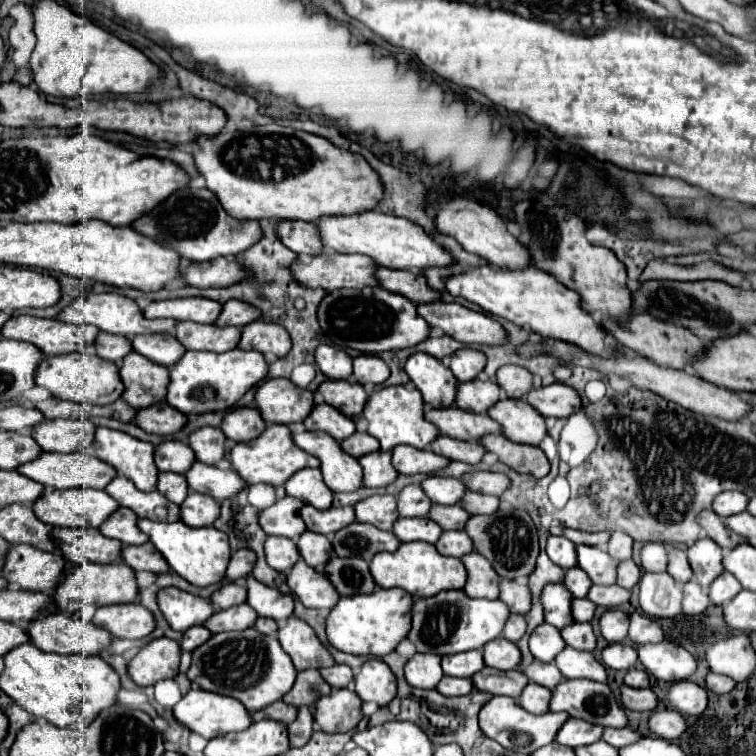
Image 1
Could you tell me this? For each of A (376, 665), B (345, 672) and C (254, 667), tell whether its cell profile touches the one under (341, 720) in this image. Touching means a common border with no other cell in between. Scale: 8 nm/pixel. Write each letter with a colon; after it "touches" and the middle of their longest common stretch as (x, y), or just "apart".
A: touches (356, 694)
B: touches (341, 687)
C: apart

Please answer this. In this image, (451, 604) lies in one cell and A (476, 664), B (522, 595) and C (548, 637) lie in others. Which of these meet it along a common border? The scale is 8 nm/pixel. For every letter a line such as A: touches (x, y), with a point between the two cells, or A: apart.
A: touches (460, 653)
B: touches (505, 604)
C: apart

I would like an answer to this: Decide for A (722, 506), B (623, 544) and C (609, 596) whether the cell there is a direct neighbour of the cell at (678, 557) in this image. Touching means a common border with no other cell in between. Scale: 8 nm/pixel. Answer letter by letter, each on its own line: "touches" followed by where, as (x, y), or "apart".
A: apart
B: apart
C: apart

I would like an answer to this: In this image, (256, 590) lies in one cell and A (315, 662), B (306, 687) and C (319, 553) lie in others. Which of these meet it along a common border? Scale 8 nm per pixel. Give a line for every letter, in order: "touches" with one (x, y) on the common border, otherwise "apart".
A: touches (285, 619)
B: apart
C: apart

